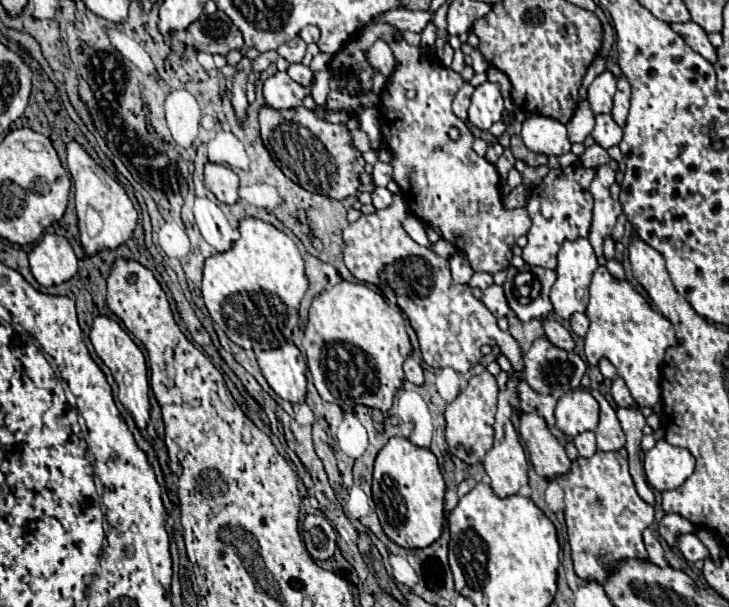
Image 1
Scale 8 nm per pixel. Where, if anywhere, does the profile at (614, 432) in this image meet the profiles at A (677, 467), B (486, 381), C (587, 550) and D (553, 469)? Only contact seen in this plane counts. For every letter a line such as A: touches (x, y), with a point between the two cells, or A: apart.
A: apart
B: apart
C: touches (608, 451)
D: apart

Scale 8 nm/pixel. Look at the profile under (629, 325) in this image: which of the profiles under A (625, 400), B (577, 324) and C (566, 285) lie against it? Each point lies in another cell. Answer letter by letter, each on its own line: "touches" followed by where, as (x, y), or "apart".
A: touches (627, 387)
B: touches (588, 322)
C: touches (588, 289)

